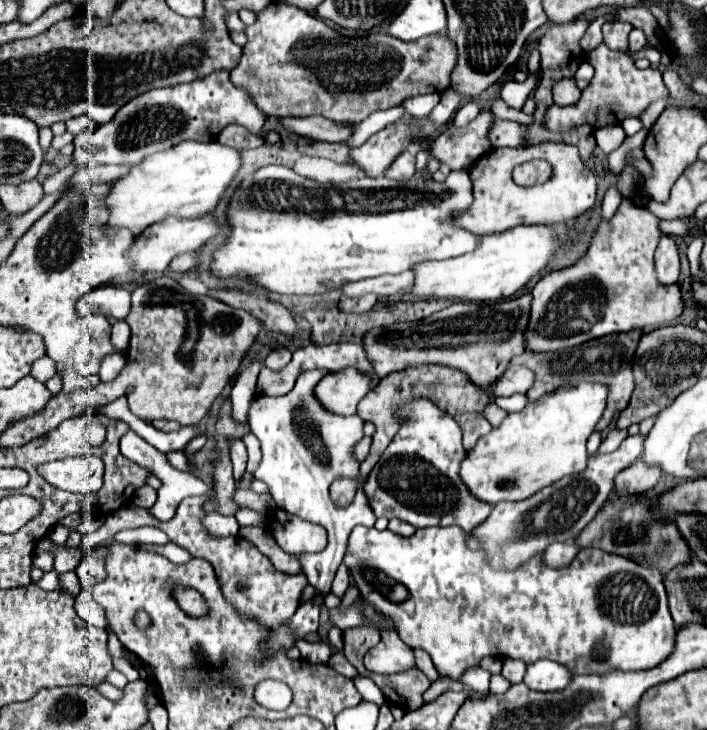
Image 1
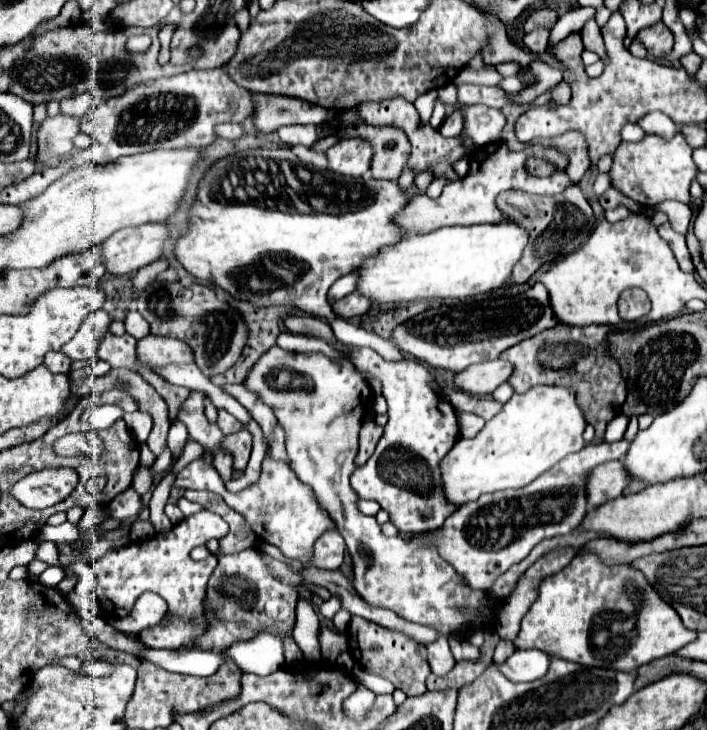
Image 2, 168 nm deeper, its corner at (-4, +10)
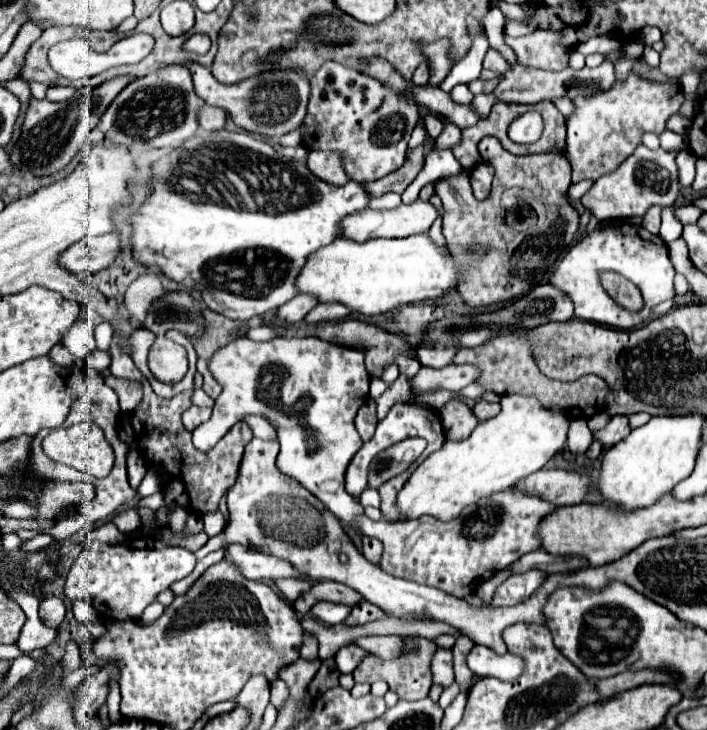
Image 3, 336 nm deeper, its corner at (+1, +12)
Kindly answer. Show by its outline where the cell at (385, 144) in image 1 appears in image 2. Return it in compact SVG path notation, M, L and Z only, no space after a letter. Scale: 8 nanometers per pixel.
M364 138L340 140L326 152L328 168L338 174L350 176L366 176L370 172L372 160L372 144Z

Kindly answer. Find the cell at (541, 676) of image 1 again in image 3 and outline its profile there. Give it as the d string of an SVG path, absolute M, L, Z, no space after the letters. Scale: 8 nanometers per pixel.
M473 646L465 662L475 676L495 676L499 680L515 680L523 668L523 660L519 656L509 652L499 656L485 646Z

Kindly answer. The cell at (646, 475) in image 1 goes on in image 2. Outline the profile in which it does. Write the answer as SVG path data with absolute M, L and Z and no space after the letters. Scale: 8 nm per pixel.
M620 460L598 466L598 470L594 470L594 478L590 478L590 508L622 496L630 482L630 472Z

